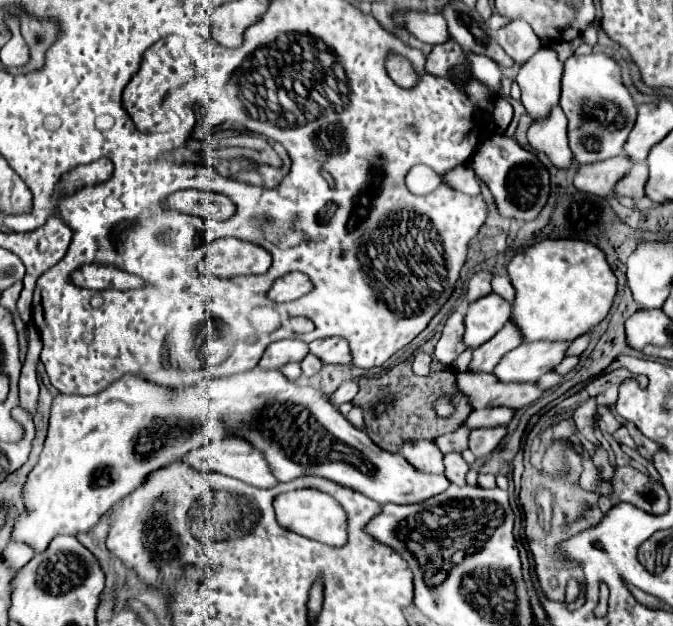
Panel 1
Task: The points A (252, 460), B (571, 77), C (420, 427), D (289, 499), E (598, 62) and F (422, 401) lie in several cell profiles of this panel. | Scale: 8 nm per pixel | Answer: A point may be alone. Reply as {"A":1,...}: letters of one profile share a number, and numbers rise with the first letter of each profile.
{"A":1,"B":2,"C":3,"D":4,"E":2,"F":3}

